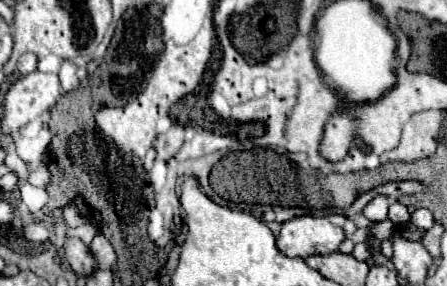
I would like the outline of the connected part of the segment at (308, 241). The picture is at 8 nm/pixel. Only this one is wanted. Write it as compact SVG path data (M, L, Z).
M299 216L299 220L289 220L281 226L277 236L277 248L281 254L289 258L307 258L311 254L331 254L337 250L341 240L345 238L343 230L331 224L325 216Z

